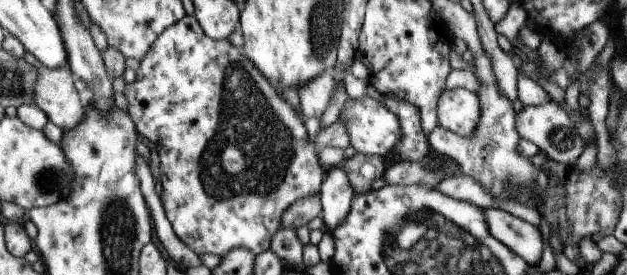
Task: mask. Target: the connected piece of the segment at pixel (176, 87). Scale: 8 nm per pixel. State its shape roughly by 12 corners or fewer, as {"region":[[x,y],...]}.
{"region":[[194,16],[124,85],[197,255],[319,193],[304,120]]}

